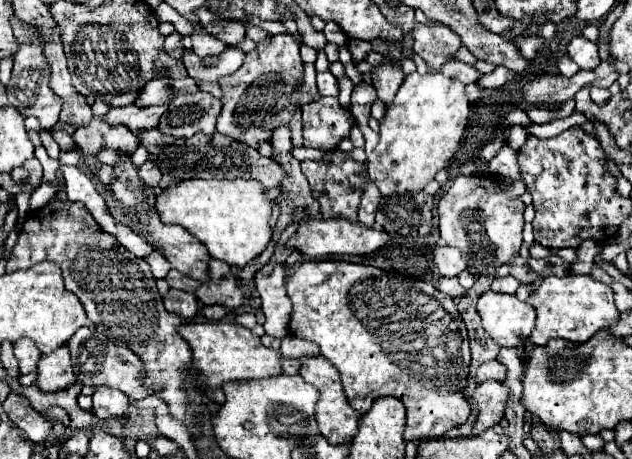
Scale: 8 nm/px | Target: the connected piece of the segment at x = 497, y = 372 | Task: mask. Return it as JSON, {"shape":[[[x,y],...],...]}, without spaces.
{"shape":[[[489,360],[489,362],[483,362],[477,372],[475,372],[475,380],[477,382],[485,382],[485,380],[503,380],[505,378],[505,372],[507,368],[497,362],[497,360]]]}

